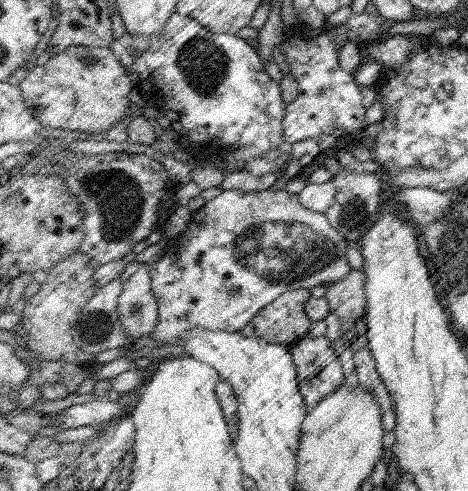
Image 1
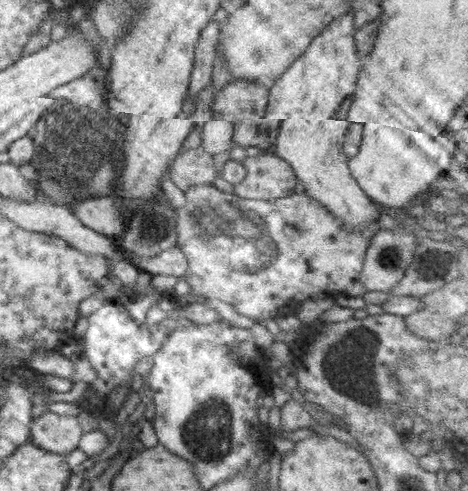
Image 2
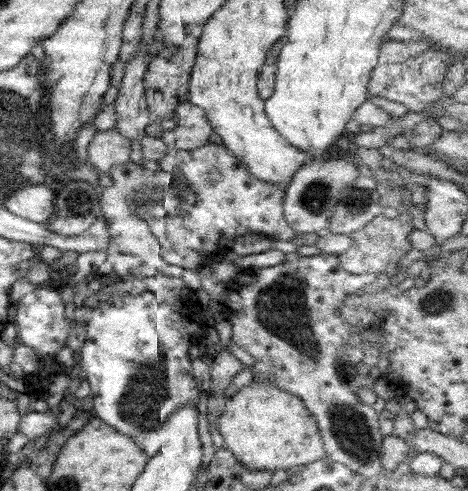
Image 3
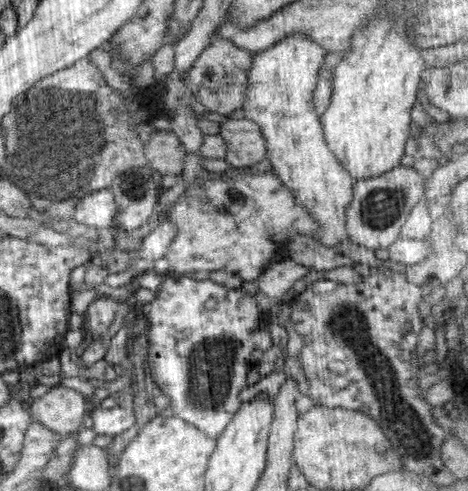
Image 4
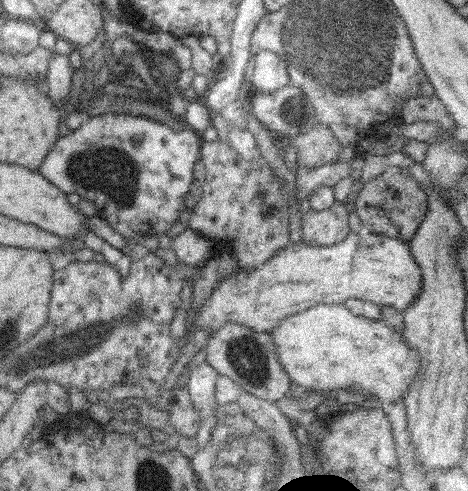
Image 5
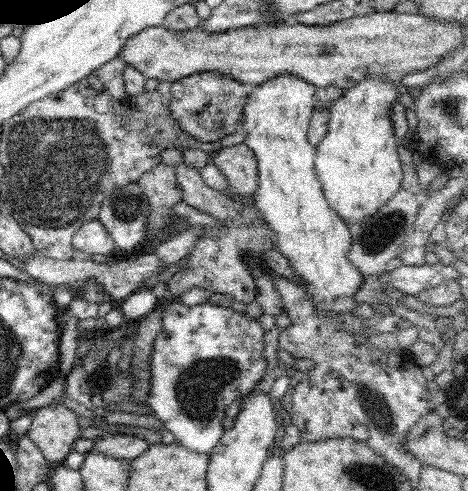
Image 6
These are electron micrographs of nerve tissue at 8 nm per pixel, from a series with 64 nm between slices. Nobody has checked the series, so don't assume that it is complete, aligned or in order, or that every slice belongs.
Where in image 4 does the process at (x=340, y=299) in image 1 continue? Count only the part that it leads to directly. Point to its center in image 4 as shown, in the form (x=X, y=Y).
(x=164, y=155)

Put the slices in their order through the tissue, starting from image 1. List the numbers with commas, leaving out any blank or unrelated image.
1, 2, 3, 4, 5, 6

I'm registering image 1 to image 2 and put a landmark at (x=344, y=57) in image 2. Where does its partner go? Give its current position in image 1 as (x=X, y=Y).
(x=257, y=469)

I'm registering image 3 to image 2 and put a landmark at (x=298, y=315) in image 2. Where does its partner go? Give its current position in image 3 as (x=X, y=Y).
(x=224, y=261)

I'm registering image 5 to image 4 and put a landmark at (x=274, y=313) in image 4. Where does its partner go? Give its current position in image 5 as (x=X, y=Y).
(x=153, y=240)

